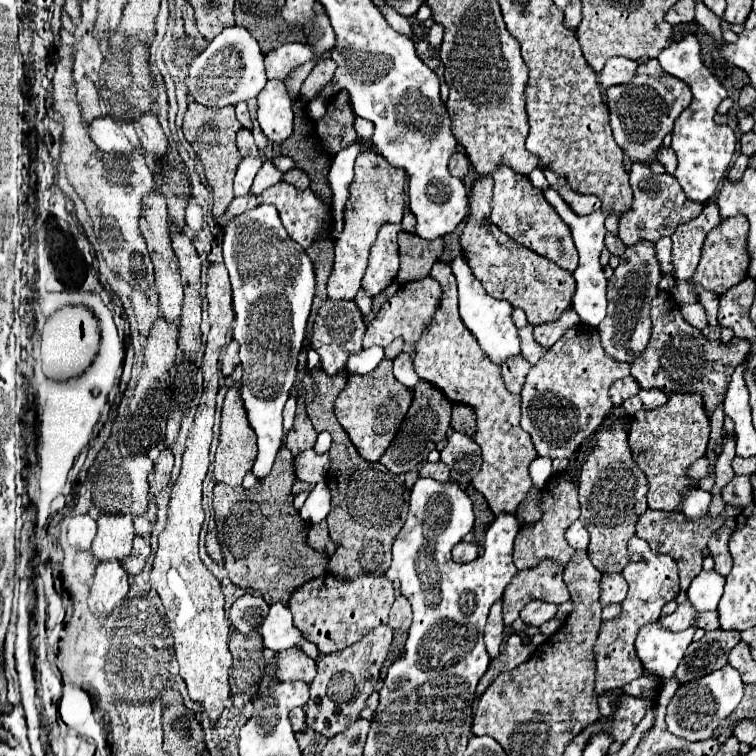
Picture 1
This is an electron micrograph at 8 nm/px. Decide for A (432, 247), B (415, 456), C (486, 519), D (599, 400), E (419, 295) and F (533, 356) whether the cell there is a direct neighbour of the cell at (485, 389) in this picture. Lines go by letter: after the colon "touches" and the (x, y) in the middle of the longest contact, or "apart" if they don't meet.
A: touches (432, 266)
B: touches (439, 389)
C: touches (483, 497)
D: touches (523, 428)
E: touches (436, 311)
F: apart

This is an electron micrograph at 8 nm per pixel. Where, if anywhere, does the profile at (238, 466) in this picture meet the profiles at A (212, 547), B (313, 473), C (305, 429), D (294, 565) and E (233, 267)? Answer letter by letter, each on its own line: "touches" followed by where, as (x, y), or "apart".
A: apart
B: apart
C: apart
D: touches (227, 484)
E: touches (251, 429)

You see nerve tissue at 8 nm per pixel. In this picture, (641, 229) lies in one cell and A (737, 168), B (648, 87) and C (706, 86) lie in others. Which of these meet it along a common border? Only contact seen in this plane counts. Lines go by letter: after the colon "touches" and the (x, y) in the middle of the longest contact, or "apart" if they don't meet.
A: apart
B: touches (641, 162)
C: touches (684, 192)

